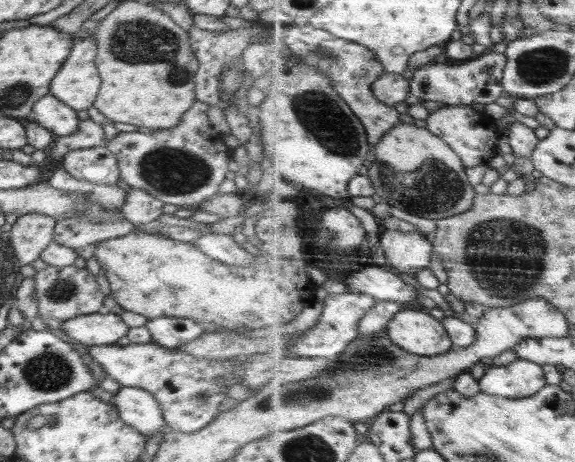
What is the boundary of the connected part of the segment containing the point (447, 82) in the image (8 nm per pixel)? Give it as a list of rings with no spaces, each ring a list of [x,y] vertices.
[[[488,50],[477,59],[467,60],[460,65],[436,63],[419,68],[412,77],[412,93],[425,101],[439,101],[448,106],[471,106],[482,103],[485,106],[495,103],[503,91],[505,68],[508,67],[509,57],[506,54]]]

